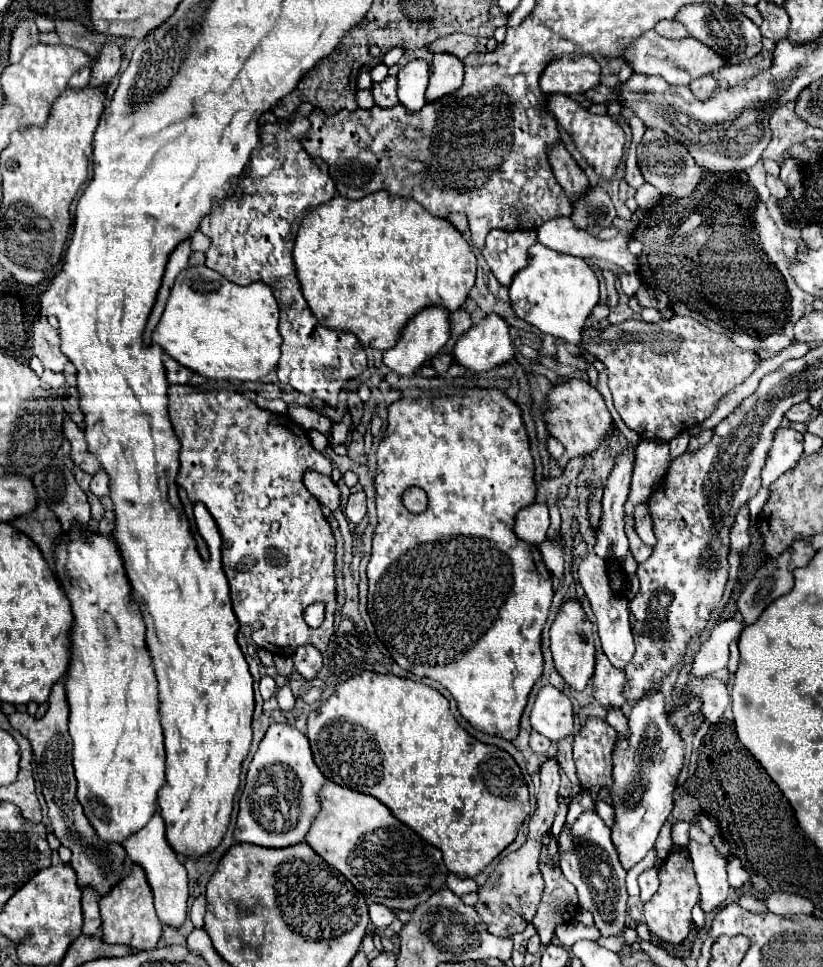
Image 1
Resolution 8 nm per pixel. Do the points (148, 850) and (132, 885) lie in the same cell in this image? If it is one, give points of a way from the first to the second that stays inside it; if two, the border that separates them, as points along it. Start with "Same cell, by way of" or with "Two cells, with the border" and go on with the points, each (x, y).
Two cells, with the border (134, 865), (139, 865), (142, 871), (145, 871), (149, 888), (151, 888), (153, 893), (157, 916), (164, 925)

